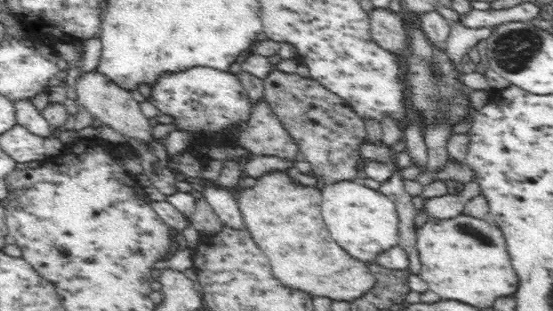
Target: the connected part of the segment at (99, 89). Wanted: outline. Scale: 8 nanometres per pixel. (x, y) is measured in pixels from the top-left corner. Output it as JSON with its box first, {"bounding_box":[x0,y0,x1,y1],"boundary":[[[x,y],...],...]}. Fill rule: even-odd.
{"bounding_box":[75,69,153,144],"boundary":[[[97,69],[78,76],[75,92],[77,92],[79,104],[82,104],[93,118],[97,118],[103,124],[102,126],[109,126],[109,128],[113,128],[125,138],[135,138],[135,140],[144,144],[153,142],[149,118],[143,115],[135,98],[130,95],[129,91],[110,81],[107,76],[102,75]]]}

